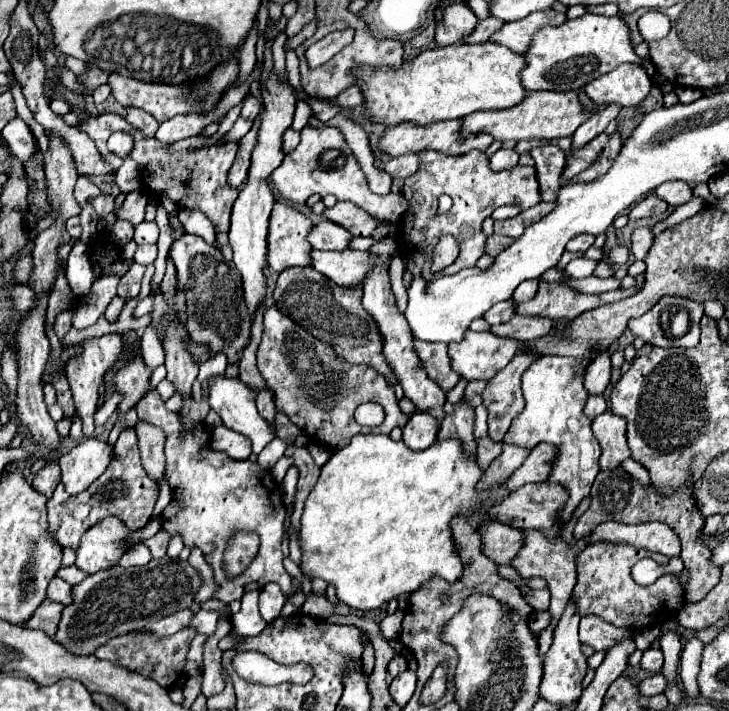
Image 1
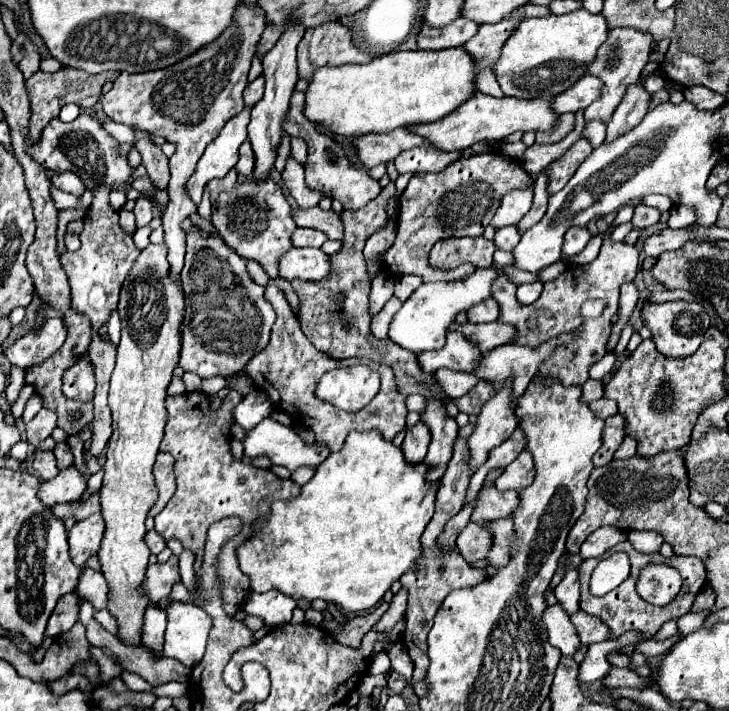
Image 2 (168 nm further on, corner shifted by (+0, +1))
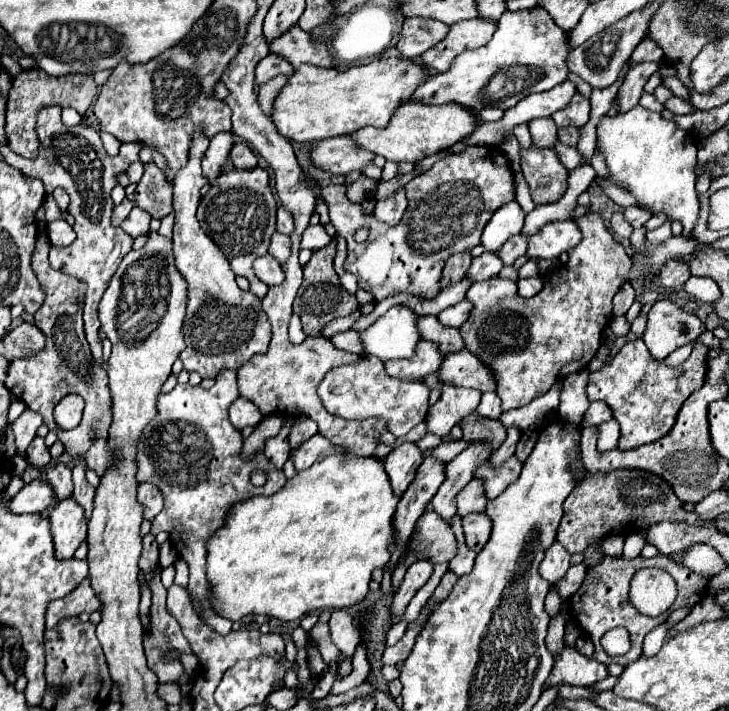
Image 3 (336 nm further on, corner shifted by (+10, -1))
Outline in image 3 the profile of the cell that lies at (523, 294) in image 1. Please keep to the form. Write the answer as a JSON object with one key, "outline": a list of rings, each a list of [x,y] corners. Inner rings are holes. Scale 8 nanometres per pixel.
{"outline":[[[542,277],[520,279],[520,281],[518,281],[518,295],[522,295],[524,299],[526,299],[526,297],[532,297],[532,295],[536,295],[536,293],[542,289],[542,283],[544,283]]]}

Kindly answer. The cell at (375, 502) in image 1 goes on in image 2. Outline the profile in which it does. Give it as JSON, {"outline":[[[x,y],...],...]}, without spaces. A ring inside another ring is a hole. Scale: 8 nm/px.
{"outline":[[[352,431],[346,441],[344,447],[336,453],[330,453],[328,459],[324,463],[320,463],[316,467],[316,473],[312,477],[310,483],[306,483],[300,489],[298,497],[292,497],[288,501],[274,501],[274,505],[270,507],[270,511],[264,515],[264,519],[258,519],[252,529],[254,535],[250,539],[246,539],[238,549],[236,549],[236,557],[240,563],[240,569],[244,575],[250,577],[251,590],[257,593],[267,592],[268,589],[278,589],[284,595],[290,595],[292,599],[306,599],[306,601],[314,601],[314,599],[324,599],[324,601],[332,601],[336,607],[348,611],[348,613],[358,613],[358,611],[370,611],[374,609],[374,605],[384,597],[384,593],[390,589],[390,585],[394,581],[398,581],[402,577],[402,573],[408,571],[408,567],[414,565],[414,561],[420,555],[420,535],[424,533],[424,527],[428,525],[428,521],[434,515],[434,501],[436,501],[436,491],[438,485],[428,485],[424,475],[426,475],[428,467],[424,463],[418,465],[408,465],[402,451],[390,443],[384,441],[380,431]]]}

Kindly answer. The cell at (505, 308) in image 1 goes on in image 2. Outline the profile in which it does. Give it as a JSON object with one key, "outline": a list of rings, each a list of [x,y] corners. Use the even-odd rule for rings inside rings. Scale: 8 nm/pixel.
{"outline":[[[490,297],[478,305],[472,305],[472,309],[466,311],[466,317],[470,323],[490,323],[498,319],[498,305],[496,301]]]}

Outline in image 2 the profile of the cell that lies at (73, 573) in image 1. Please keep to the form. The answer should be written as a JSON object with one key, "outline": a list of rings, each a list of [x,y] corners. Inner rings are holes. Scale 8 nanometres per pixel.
{"outline":[[[86,569],[82,575],[80,575],[80,585],[78,585],[78,593],[88,599],[94,609],[106,609],[106,603],[108,603],[108,587],[106,587],[106,581],[104,581],[104,575],[100,571],[94,571],[94,569]]]}

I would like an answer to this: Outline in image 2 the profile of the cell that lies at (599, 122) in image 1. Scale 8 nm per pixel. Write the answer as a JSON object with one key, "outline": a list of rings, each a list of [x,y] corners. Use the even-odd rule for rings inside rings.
{"outline":[[[614,27],[608,29],[608,37],[606,41],[598,47],[594,61],[588,65],[588,73],[598,77],[602,81],[602,95],[596,99],[596,103],[592,103],[590,107],[584,109],[584,117],[586,121],[592,119],[600,119],[600,121],[608,121],[616,109],[616,105],[622,101],[626,87],[632,85],[632,81],[640,79],[640,73],[644,69],[644,65],[648,63],[650,57],[650,43],[652,43],[652,35],[646,31],[638,31],[638,29],[628,29],[628,27]]]}

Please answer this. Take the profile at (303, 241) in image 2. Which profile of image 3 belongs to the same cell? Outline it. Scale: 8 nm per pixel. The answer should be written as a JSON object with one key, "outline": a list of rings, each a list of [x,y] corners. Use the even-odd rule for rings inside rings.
{"outline":[[[274,233],[272,243],[270,243],[270,255],[274,255],[280,263],[284,263],[290,257],[290,237],[284,233]]]}

